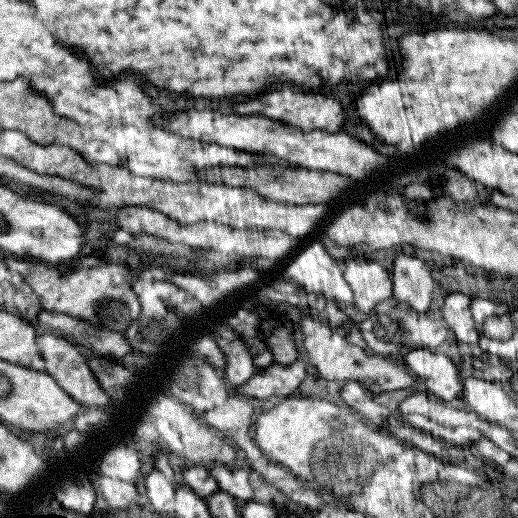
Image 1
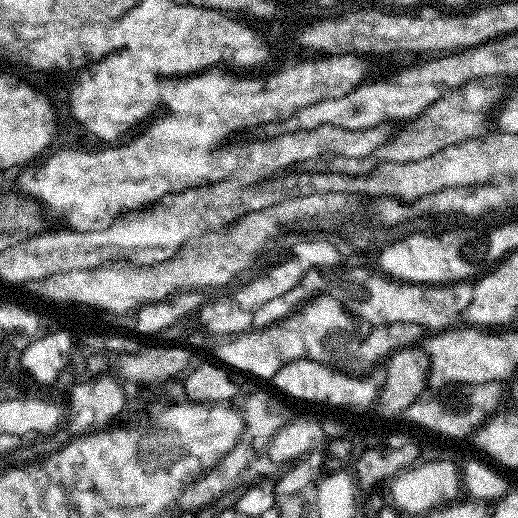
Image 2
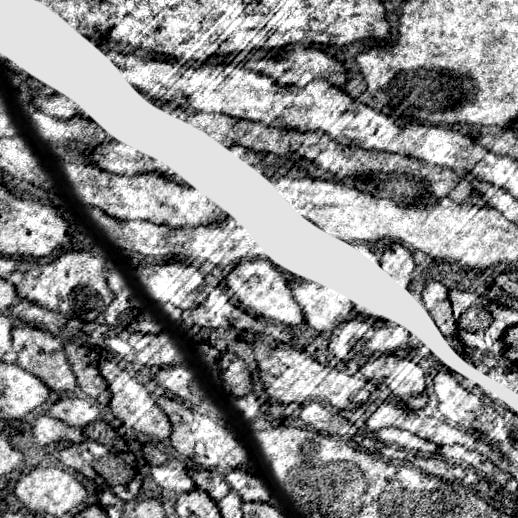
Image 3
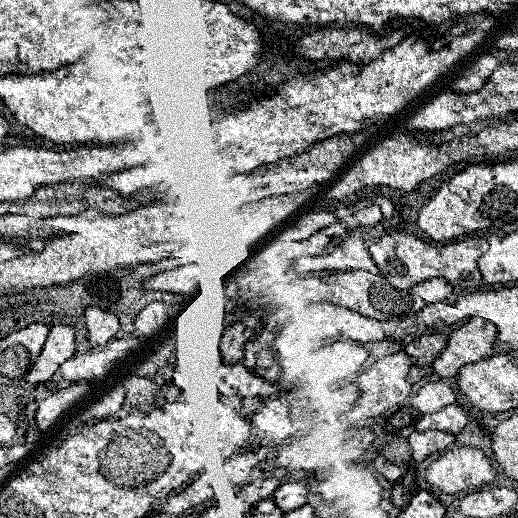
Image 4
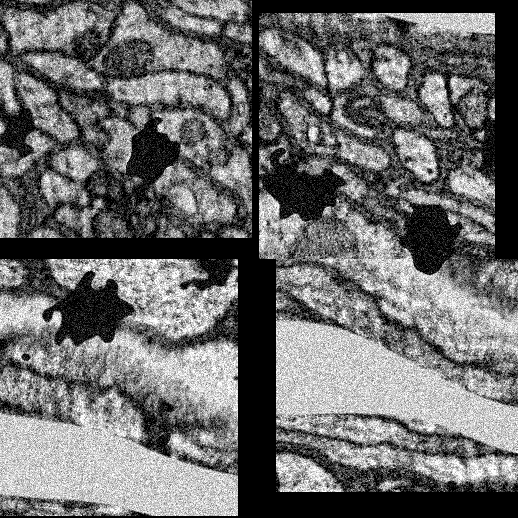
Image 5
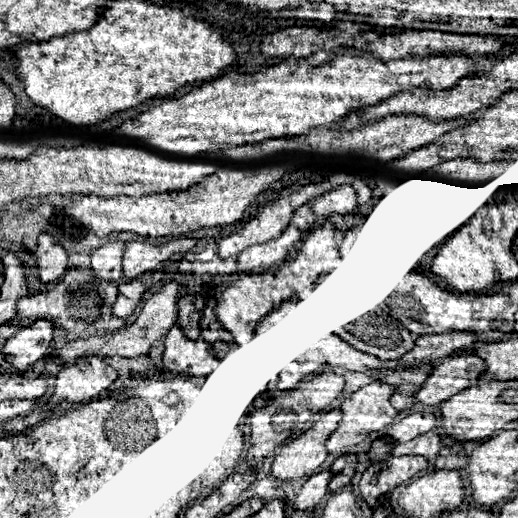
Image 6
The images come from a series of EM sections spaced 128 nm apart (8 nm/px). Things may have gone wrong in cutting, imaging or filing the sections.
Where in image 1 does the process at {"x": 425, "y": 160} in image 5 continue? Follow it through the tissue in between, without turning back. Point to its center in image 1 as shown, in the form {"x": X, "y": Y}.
{"x": 434, "y": 369}

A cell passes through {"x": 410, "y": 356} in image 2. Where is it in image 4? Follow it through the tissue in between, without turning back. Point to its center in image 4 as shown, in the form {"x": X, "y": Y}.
{"x": 473, "y": 344}

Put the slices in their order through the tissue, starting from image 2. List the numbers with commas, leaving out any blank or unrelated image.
2, 6, 4, 5, 1, 3

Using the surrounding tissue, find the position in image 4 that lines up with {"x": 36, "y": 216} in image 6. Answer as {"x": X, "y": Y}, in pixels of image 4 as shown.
{"x": 75, "y": 293}

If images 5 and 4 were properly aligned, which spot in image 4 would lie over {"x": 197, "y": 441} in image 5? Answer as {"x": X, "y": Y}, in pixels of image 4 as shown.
{"x": 57, "y": 253}

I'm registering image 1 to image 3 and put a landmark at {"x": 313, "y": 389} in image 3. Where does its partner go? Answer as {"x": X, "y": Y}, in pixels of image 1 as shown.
{"x": 343, "y": 366}

